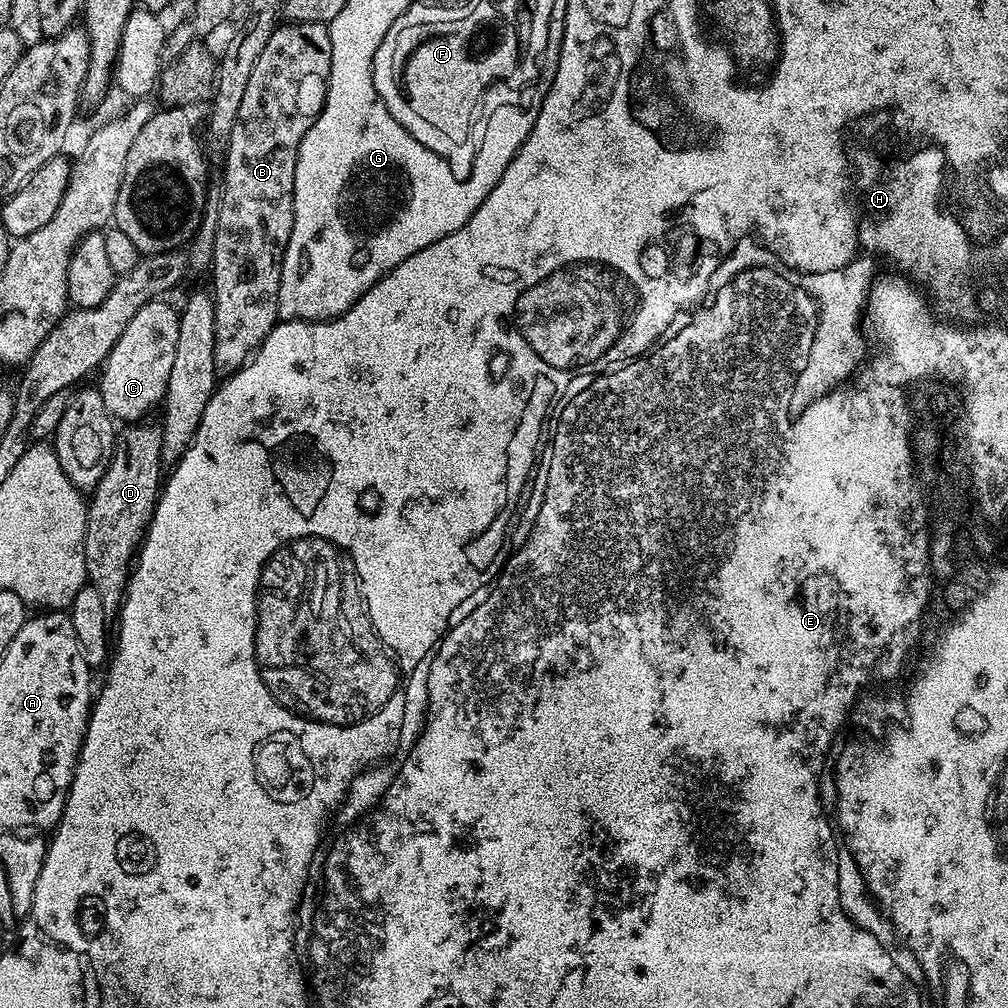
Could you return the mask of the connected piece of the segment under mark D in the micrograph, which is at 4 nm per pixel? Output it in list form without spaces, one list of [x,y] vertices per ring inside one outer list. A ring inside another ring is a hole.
[[[132,422],[117,431],[110,466],[106,466],[106,474],[102,474],[87,501],[84,553],[88,584],[98,590],[109,618],[115,617],[124,603],[132,565],[144,543],[144,533],[152,522],[152,512],[162,491],[161,425],[148,423]]]

